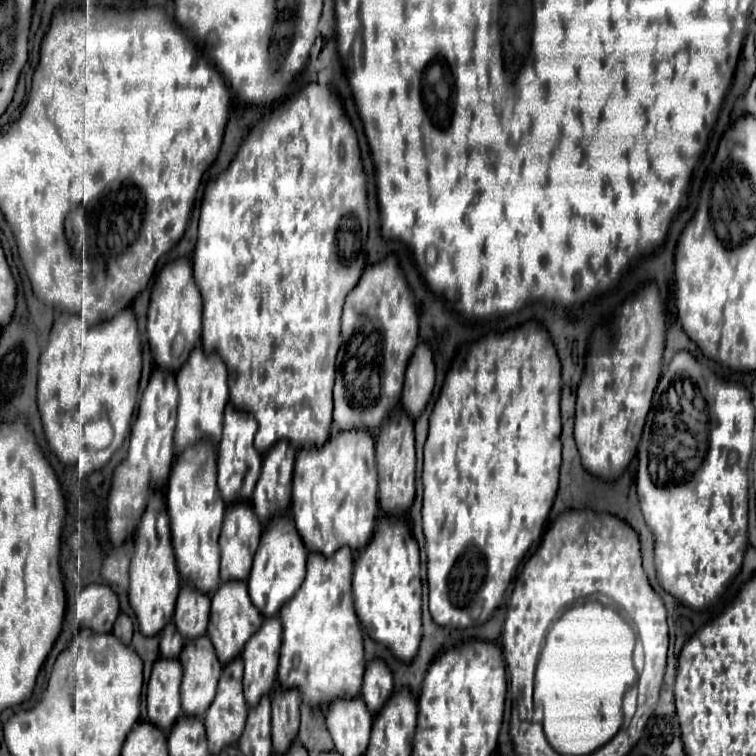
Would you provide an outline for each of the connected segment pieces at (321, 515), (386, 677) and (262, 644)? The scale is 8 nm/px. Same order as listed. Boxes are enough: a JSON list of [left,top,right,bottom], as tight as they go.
[[291,431,377,557],[361,661,393,715],[243,617,281,705]]

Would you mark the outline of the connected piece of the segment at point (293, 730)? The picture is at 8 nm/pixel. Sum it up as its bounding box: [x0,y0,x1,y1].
[271,689,299,755]

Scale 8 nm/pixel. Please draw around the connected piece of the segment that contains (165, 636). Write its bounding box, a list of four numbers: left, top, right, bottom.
[159,623,183,659]

